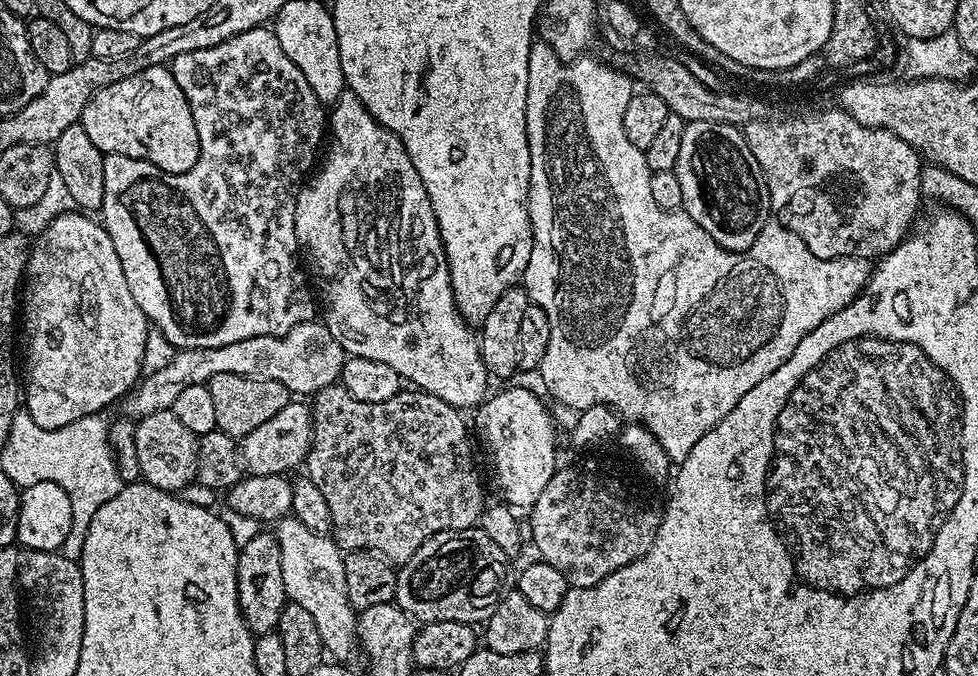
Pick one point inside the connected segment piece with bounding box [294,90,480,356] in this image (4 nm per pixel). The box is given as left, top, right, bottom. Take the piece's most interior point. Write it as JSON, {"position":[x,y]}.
{"position":[366,221]}

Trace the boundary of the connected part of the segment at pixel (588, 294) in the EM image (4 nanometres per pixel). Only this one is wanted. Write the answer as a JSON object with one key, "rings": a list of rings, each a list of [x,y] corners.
{"rings":[[[543,42],[533,43],[530,50],[528,89],[526,90],[526,134],[530,142],[530,186],[528,187],[527,205],[530,226],[532,227],[532,249],[530,250],[530,262],[526,266],[522,277],[522,287],[528,292],[529,301],[538,305],[548,315],[548,321],[550,322],[550,342],[546,346],[546,354],[542,358],[538,369],[538,375],[544,379],[549,394],[558,403],[565,404],[568,408],[576,408],[577,413],[585,412],[588,408],[602,404],[606,408],[615,410],[621,417],[629,416],[627,418],[629,421],[639,422],[648,429],[650,435],[658,438],[662,450],[666,450],[669,461],[678,466],[688,457],[690,450],[694,450],[694,442],[698,442],[698,438],[702,438],[702,434],[706,434],[715,424],[722,422],[722,418],[726,418],[726,414],[730,414],[730,410],[734,410],[734,406],[738,406],[738,402],[742,402],[742,398],[746,398],[746,394],[750,390],[754,390],[754,386],[758,386],[758,382],[762,382],[762,378],[770,378],[770,374],[774,374],[774,370],[778,370],[778,366],[782,366],[782,362],[794,354],[798,342],[802,342],[802,338],[806,338],[806,334],[810,334],[810,330],[814,330],[814,326],[818,326],[826,318],[838,314],[838,310],[845,308],[863,290],[864,285],[868,283],[868,279],[872,276],[874,264],[873,261],[863,260],[857,256],[834,258],[833,260],[818,258],[814,254],[810,254],[806,242],[802,242],[802,238],[798,238],[798,234],[794,234],[789,228],[782,226],[778,222],[764,224],[762,234],[758,234],[758,238],[754,238],[754,242],[744,252],[728,252],[722,246],[718,246],[718,242],[714,242],[714,238],[710,238],[710,234],[706,234],[706,230],[702,230],[702,226],[698,226],[698,222],[694,222],[694,218],[690,218],[687,212],[683,210],[675,212],[662,210],[662,206],[658,206],[658,202],[654,202],[654,198],[650,195],[650,173],[646,166],[644,149],[634,146],[634,142],[630,142],[630,138],[626,138],[626,130],[622,130],[622,118],[626,114],[626,106],[634,95],[634,87],[632,88],[634,80],[629,73],[628,76],[624,72],[619,72],[616,68],[611,68],[608,64],[603,64],[600,60],[595,60],[592,54],[577,56],[575,60],[562,60],[558,54],[554,54],[554,50],[549,44]]]}

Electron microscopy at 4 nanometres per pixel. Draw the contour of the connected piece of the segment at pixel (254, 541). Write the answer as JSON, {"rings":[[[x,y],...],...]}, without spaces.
{"rings":[[[259,530],[236,554],[236,585],[238,606],[253,637],[276,631],[278,618],[286,603],[282,582],[282,554],[278,550],[275,531]]]}

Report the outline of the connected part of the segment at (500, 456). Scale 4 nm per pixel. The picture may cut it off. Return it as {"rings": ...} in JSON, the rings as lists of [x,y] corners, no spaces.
{"rings":[[[516,386],[487,397],[474,415],[472,422],[488,454],[497,497],[513,509],[531,509],[558,468],[556,432],[547,408],[532,391]]]}

